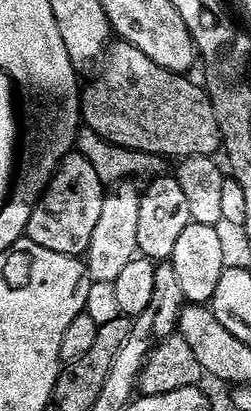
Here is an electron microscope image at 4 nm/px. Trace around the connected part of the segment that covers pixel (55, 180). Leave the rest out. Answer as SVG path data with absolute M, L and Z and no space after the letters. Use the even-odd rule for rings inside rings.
M66 152L42 190L34 210L24 218L24 236L29 237L31 243L39 243L39 247L47 247L47 251L84 254L85 248L91 243L91 231L99 220L106 192L99 175L95 175L95 167L91 167L81 153Z

